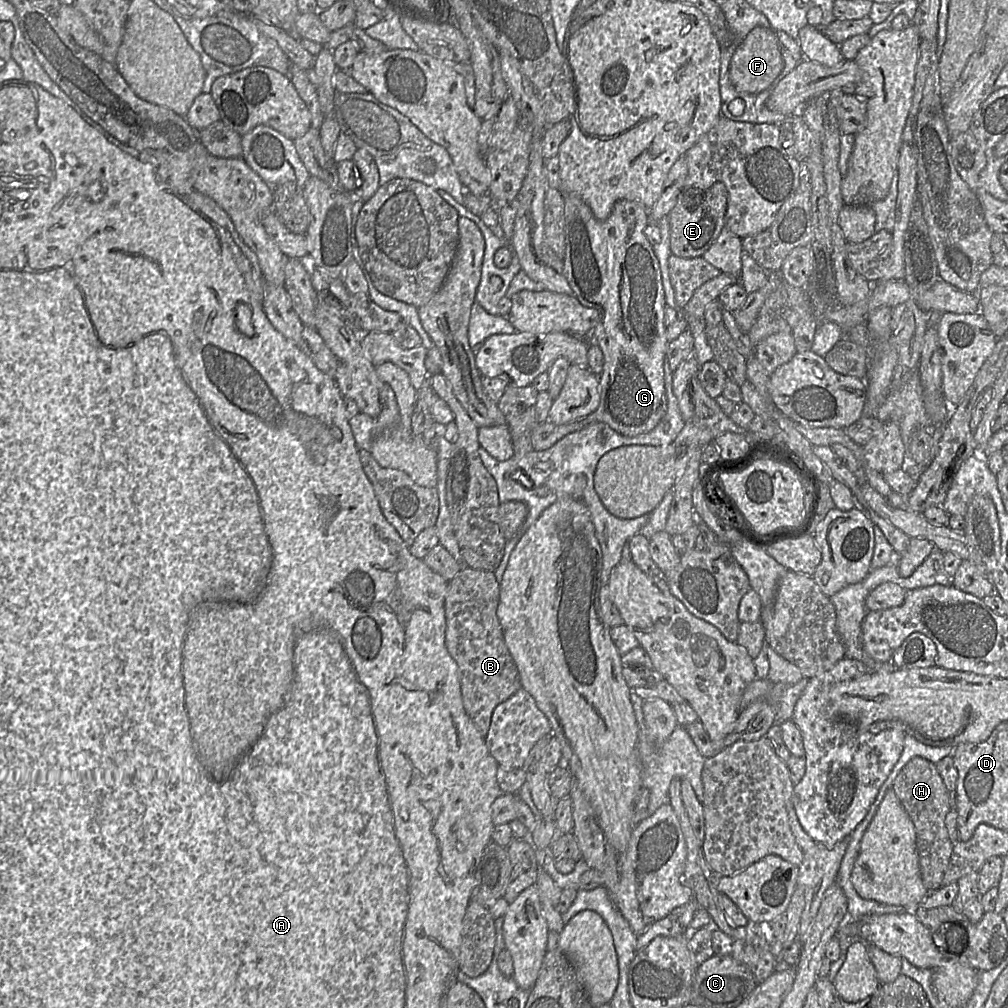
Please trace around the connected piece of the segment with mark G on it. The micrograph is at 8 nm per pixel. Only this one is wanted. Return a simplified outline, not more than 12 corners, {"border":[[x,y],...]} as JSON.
{"border":[[564,196],[563,275],[599,312],[600,402],[538,423],[534,450],[593,423],[635,437],[667,409],[649,209],[605,220]]}

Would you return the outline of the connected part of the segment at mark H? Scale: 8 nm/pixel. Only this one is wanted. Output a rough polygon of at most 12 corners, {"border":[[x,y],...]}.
{"border":[[919,756],[891,787],[914,823],[923,883],[942,886],[954,848],[950,792]]}

